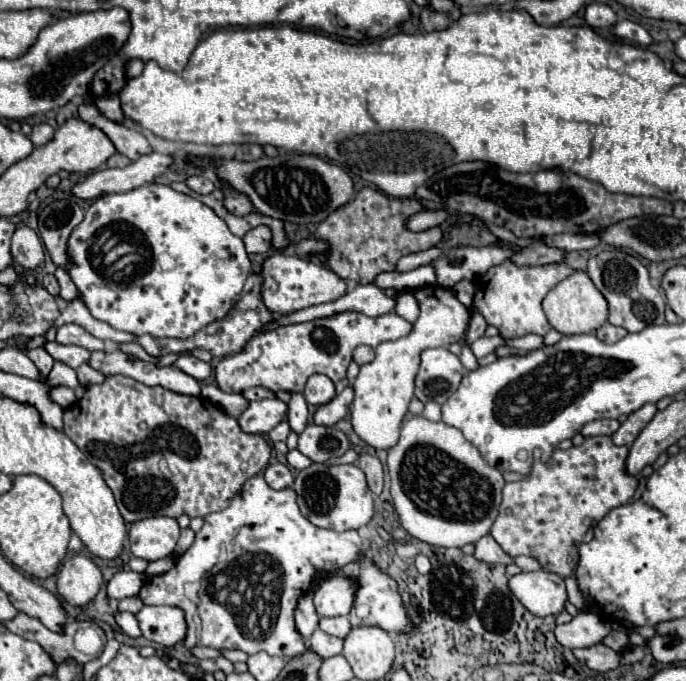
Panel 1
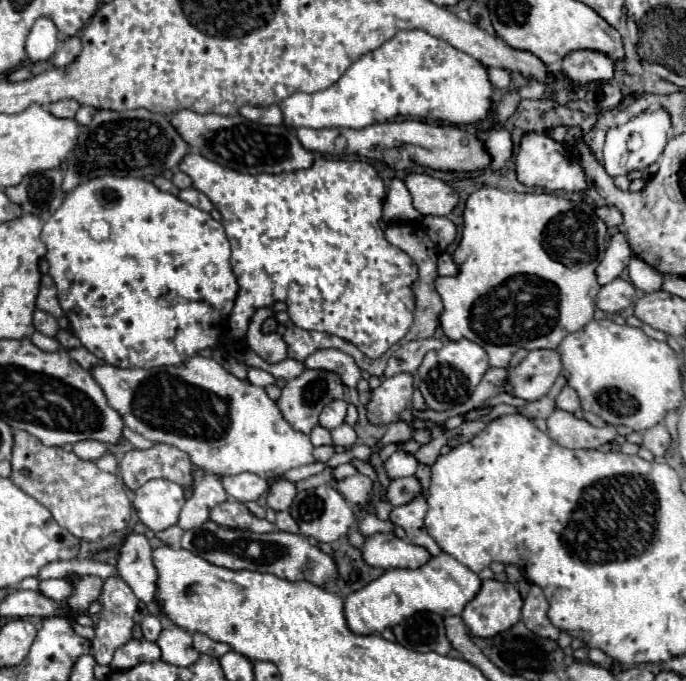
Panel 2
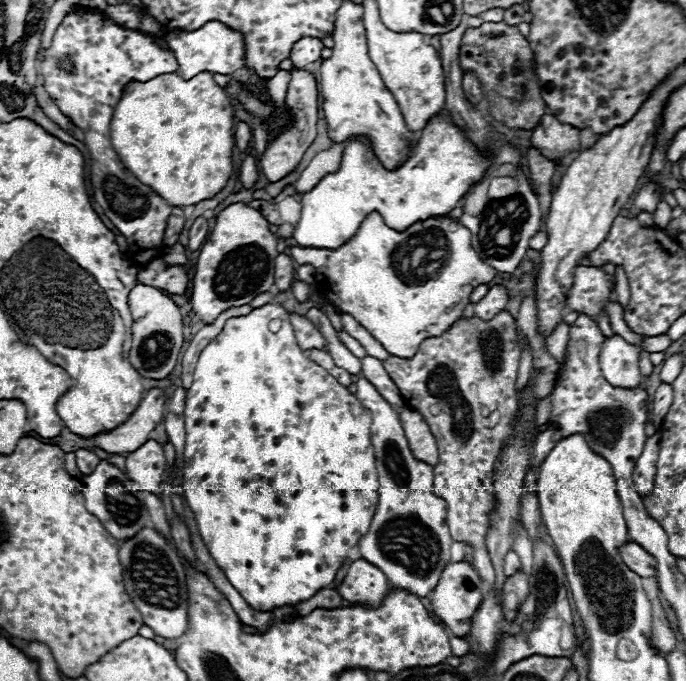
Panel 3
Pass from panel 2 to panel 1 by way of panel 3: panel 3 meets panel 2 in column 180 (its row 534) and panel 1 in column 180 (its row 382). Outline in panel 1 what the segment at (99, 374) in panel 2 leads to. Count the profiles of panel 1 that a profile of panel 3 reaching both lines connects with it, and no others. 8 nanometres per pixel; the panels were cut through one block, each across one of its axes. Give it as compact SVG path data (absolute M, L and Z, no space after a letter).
M180 356L172 366L182 370L184 374L192 376L198 382L206 382L210 378L210 374L212 374L212 366L202 362L202 360L198 360L196 356Z

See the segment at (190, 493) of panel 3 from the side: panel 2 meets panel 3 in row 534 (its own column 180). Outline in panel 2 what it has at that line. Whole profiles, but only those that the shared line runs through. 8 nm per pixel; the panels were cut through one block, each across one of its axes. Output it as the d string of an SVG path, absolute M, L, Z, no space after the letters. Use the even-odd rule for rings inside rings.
M104 176L98 180L88 180L86 184L80 184L64 198L62 206L44 224L42 242L48 248L46 260L50 264L50 276L56 282L58 300L62 304L64 314L68 316L68 320L72 324L72 332L80 338L80 342L84 344L86 350L90 350L94 356L102 358L104 362L108 362L112 366L118 366L118 368L178 366L184 360L188 360L190 356L194 356L198 350L212 348L220 338L224 338L228 334L228 318L230 318L230 312L234 308L238 284L236 284L234 274L230 272L230 244L228 244L226 232L224 232L224 226L222 226L222 222L214 220L208 212L202 212L202 210L178 200L170 192L158 190L152 182L146 182L142 178L132 178L132 176L124 176L124 178ZM92 220L106 220L110 224L110 238L106 238L102 242L92 240L92 236L88 232Z

